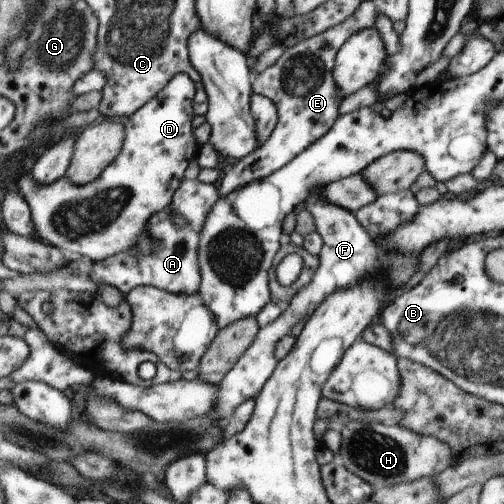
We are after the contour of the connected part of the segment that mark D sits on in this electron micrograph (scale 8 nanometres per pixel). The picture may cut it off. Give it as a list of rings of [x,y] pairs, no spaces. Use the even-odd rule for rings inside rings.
[[[186,73],[176,75],[170,84],[150,103],[145,104],[134,116],[129,117],[126,126],[126,140],[119,157],[93,183],[84,186],[73,185],[67,178],[45,187],[37,185],[30,173],[17,181],[19,192],[25,196],[32,209],[35,227],[43,242],[57,246],[69,255],[81,255],[97,263],[119,253],[136,251],[149,255],[153,246],[149,222],[155,214],[170,208],[175,192],[186,177],[191,160],[197,158],[200,148],[193,135],[191,120],[195,115],[194,99],[196,85]]]

